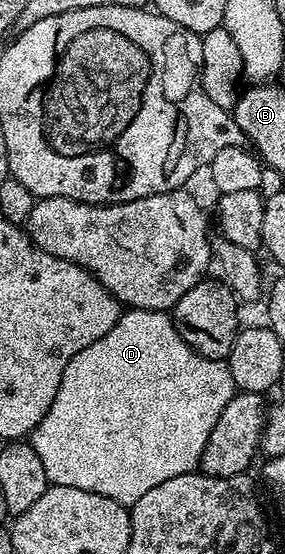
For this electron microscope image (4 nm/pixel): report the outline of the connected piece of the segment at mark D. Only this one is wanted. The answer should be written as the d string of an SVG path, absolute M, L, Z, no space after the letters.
M130 308L123 311L116 326L112 326L112 330L104 334L104 338L96 338L92 346L84 346L84 350L80 350L80 354L76 354L76 358L68 362L60 378L60 390L56 390L56 398L52 398L52 406L48 406L48 414L44 414L42 421L30 433L28 443L36 450L36 454L40 454L40 463L44 465L44 474L50 484L76 486L76 490L104 494L104 498L112 498L112 502L129 506L144 498L144 494L148 494L152 486L160 486L160 482L168 482L168 478L188 474L201 465L208 434L212 434L212 426L216 426L224 406L228 406L235 391L229 363L226 360L213 360L192 350L192 346L188 346L184 338L180 338L169 311L156 308Z

